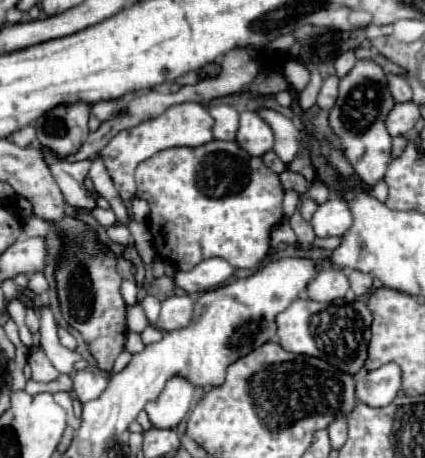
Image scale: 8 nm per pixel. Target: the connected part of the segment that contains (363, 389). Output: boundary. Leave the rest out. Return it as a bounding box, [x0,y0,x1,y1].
[357,363,401,407]

